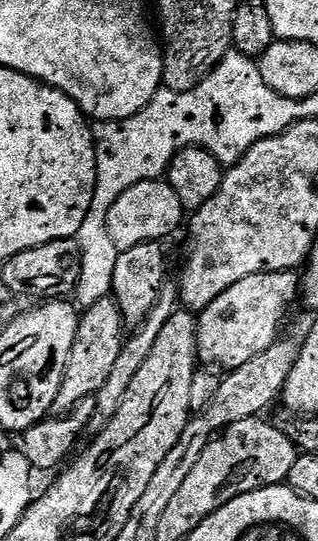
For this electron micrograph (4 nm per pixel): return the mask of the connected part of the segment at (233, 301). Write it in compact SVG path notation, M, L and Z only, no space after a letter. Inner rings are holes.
M294 271L248 275L248 279L232 283L224 295L216 295L216 299L197 314L199 362L222 371L242 367L279 340L278 328L297 297L299 300L300 277Z

